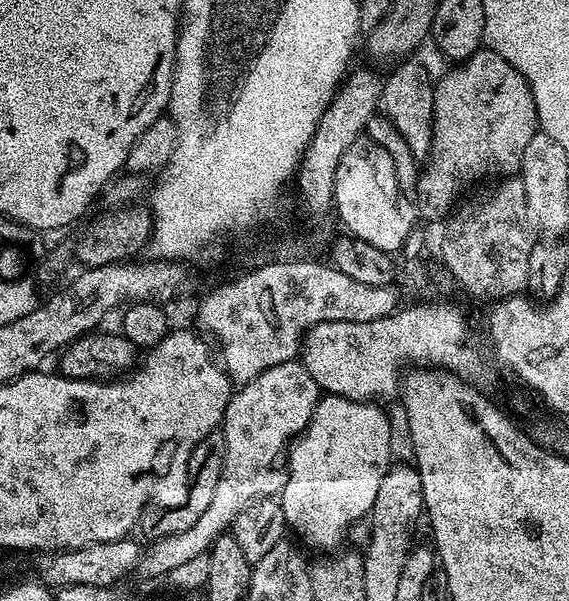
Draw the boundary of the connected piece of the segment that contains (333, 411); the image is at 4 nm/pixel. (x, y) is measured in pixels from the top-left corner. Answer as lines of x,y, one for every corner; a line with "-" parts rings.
330,394
324,395
320,399
319,405
315,407
315,413
309,422
309,426
303,431
302,436
294,441
287,457
287,481
281,493
281,503
288,529
292,533
295,531
305,543
312,544
315,548
335,548
346,538
351,524
357,523
362,516
364,519
370,513
373,502
377,498
377,490
381,490
381,478
385,478
388,468
392,467
393,464
393,459
391,460
391,424
387,421
386,414
379,408
382,407
375,402
350,400
344,396
332,396

